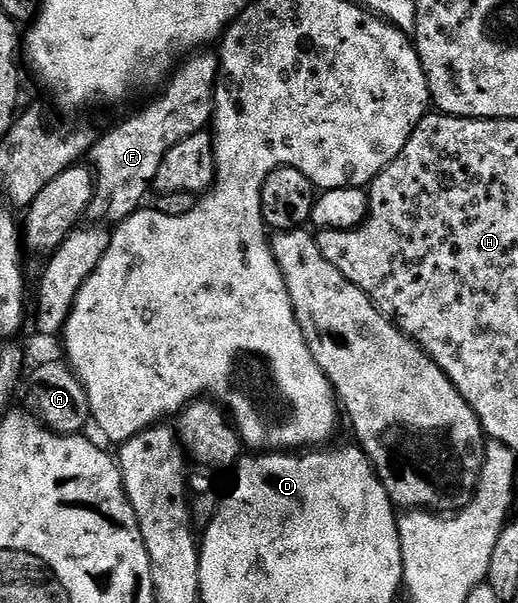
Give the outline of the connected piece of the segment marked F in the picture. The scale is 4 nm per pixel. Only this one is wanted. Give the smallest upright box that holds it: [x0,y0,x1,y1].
[87,53,219,225]

